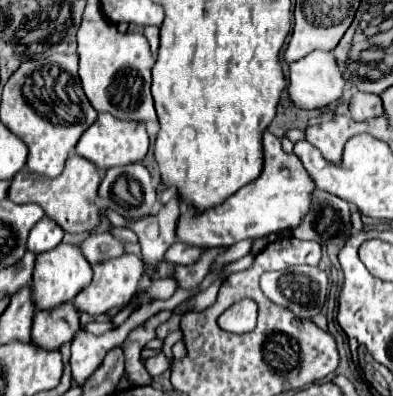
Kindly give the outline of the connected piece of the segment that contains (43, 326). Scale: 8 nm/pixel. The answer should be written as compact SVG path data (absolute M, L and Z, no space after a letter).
M69 302L55 310L39 310L33 316L31 342L43 350L59 350L65 342L71 342L79 330L79 312Z

